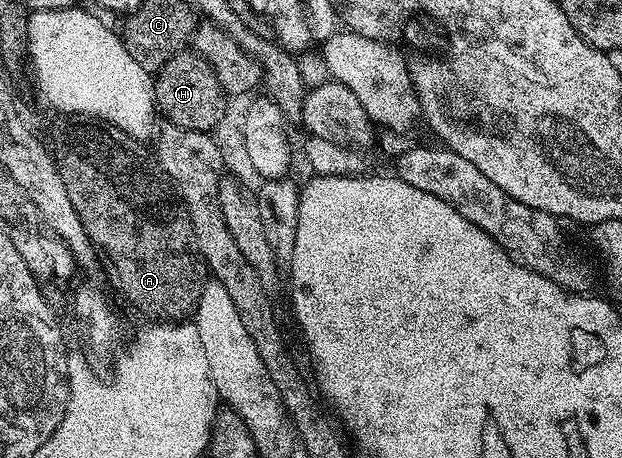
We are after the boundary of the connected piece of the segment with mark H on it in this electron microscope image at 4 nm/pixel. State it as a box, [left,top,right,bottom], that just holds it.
[154,52,228,131]

